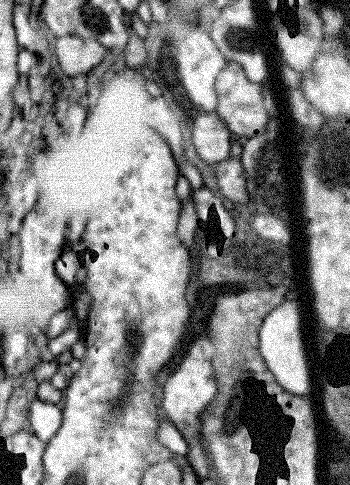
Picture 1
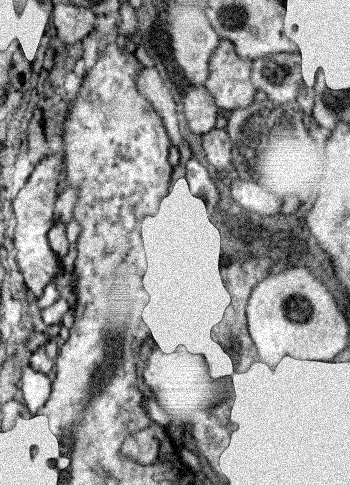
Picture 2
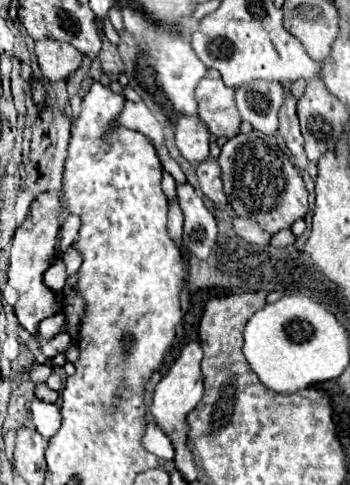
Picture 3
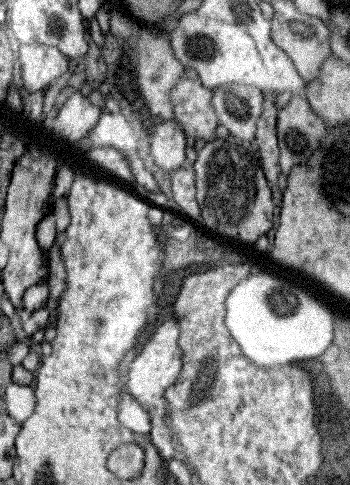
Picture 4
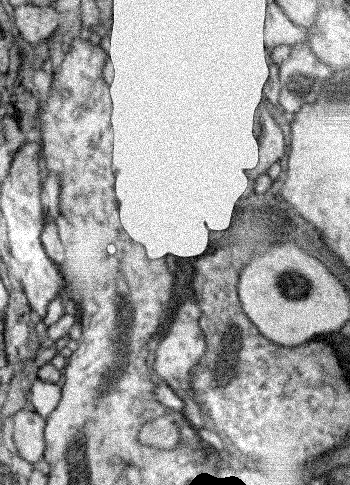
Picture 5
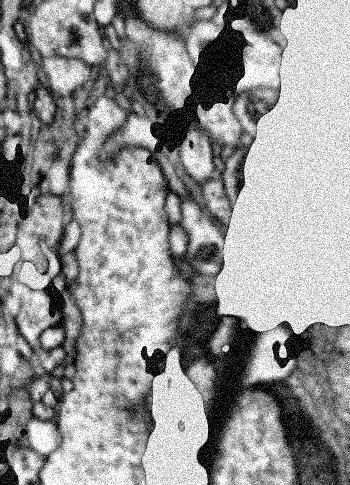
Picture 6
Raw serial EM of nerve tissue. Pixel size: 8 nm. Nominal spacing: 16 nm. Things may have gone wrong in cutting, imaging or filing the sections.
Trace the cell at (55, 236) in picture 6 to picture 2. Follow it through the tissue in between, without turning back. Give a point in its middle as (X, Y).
(39, 264)

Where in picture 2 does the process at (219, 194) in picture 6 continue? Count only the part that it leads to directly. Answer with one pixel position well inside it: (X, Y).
(217, 145)

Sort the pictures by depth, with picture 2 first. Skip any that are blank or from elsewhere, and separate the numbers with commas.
2, 5, 1, 3, 4, 6

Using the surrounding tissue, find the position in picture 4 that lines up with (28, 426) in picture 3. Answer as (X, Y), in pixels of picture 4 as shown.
(0, 412)

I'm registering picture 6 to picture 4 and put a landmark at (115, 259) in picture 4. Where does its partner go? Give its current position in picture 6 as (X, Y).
(128, 291)

